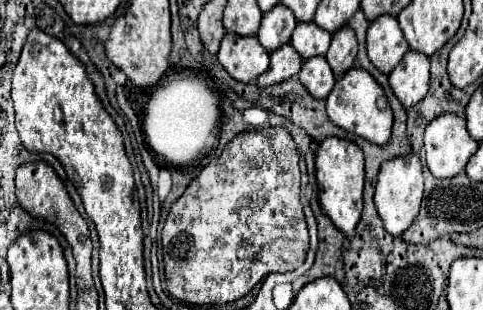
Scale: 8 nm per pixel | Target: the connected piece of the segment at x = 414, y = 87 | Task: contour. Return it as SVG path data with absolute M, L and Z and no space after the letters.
M409 51L405 59L391 71L389 85L397 99L409 109L429 91L429 57Z

